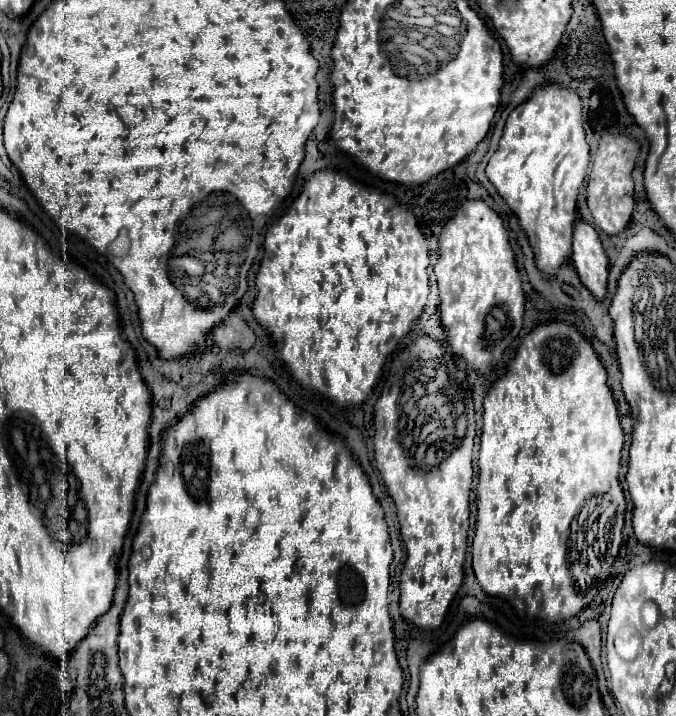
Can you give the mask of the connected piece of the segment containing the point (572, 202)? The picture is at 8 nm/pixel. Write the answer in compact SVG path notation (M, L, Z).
M536 88L532 98L524 104L516 106L514 112L508 116L504 134L500 138L498 150L492 154L486 176L496 186L498 194L510 206L510 210L518 216L520 228L526 232L530 248L534 252L536 268L542 272L546 280L552 280L560 266L564 266L572 256L572 232L576 224L576 196L580 184L586 176L588 168L588 142L584 138L582 128L582 104L576 92L570 88Z

